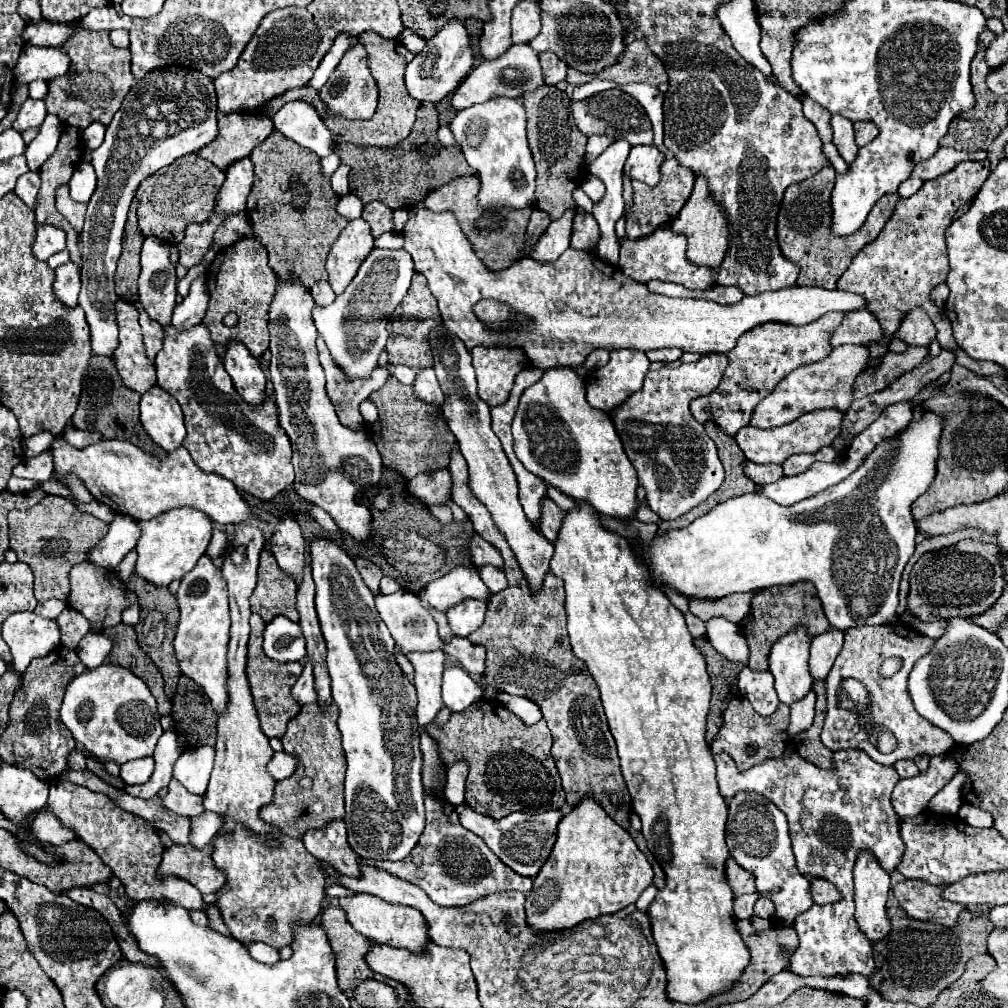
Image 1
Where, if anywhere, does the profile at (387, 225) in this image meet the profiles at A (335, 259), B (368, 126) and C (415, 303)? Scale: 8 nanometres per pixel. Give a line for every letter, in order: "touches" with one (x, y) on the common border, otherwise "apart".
A: touches (369, 226)
B: apart
C: apart

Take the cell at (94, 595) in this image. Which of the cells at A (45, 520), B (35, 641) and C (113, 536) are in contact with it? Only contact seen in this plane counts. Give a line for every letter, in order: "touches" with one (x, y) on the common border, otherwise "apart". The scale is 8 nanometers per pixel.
A: touches (68, 577)
B: apart
C: touches (99, 566)

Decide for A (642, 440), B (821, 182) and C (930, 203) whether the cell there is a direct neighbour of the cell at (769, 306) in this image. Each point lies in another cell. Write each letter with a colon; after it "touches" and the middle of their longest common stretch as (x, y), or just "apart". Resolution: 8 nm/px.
A: touches (714, 352)
B: touches (817, 286)
C: touches (854, 293)

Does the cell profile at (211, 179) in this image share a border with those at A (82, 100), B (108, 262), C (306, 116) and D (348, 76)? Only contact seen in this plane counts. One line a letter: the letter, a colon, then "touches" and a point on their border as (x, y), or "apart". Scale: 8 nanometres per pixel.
A: apart
B: touches (162, 169)
C: apart
D: apart

